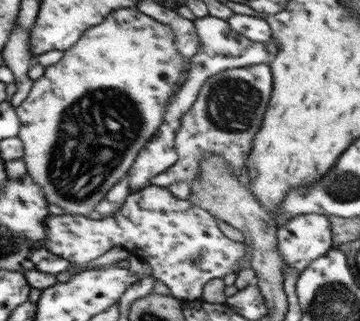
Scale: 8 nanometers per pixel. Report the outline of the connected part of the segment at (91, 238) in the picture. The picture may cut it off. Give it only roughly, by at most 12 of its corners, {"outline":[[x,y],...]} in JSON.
{"outline":[[170,189],[114,215],[48,215],[44,246],[71,264],[122,247],[171,295],[251,266],[251,248]]}

